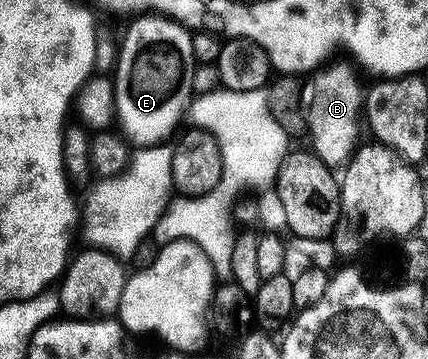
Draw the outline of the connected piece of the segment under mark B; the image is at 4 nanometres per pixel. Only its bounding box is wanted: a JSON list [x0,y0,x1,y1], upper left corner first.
[300,60,364,170]

